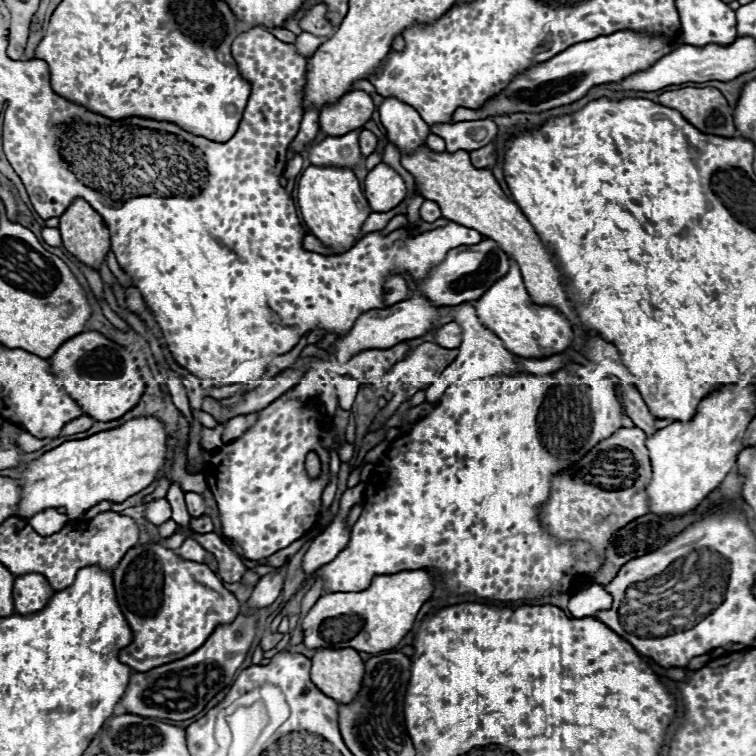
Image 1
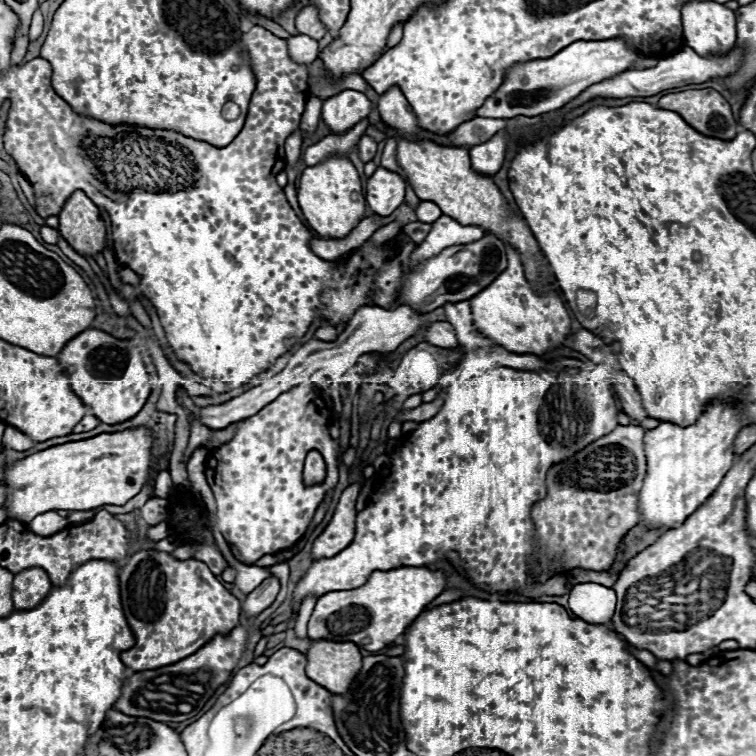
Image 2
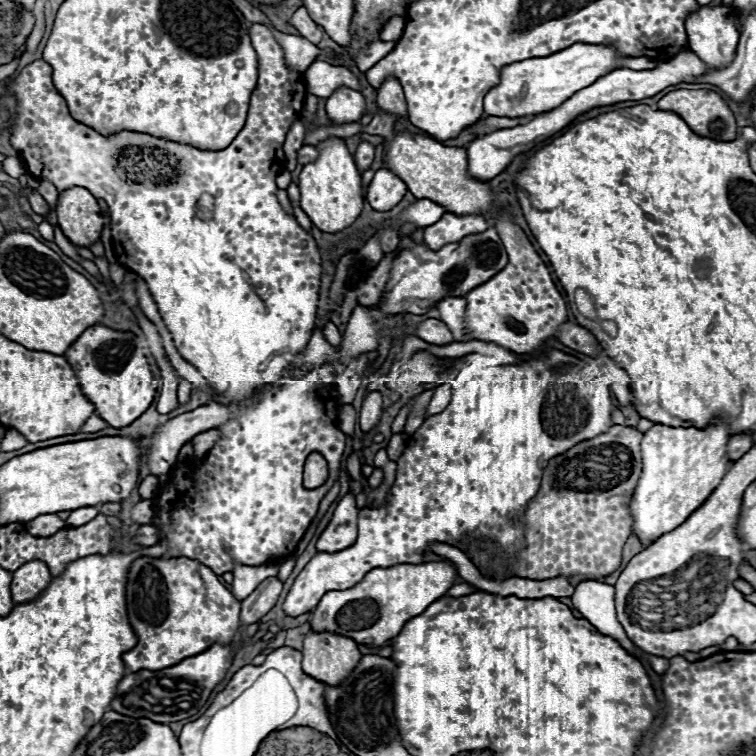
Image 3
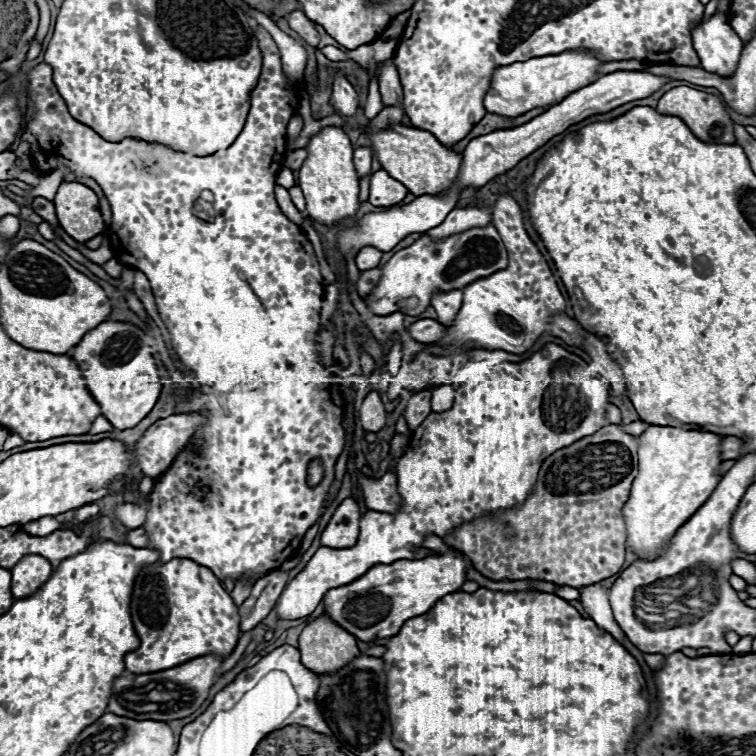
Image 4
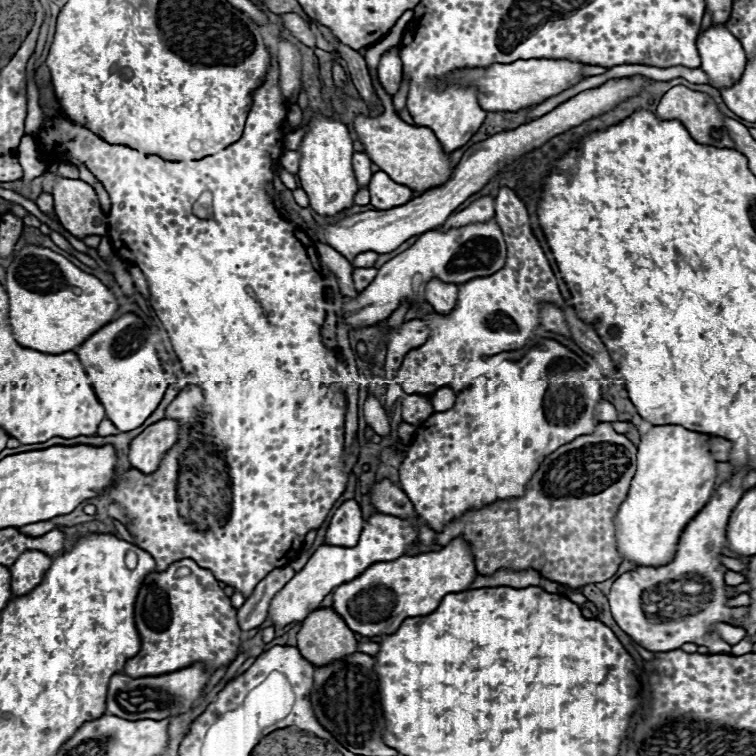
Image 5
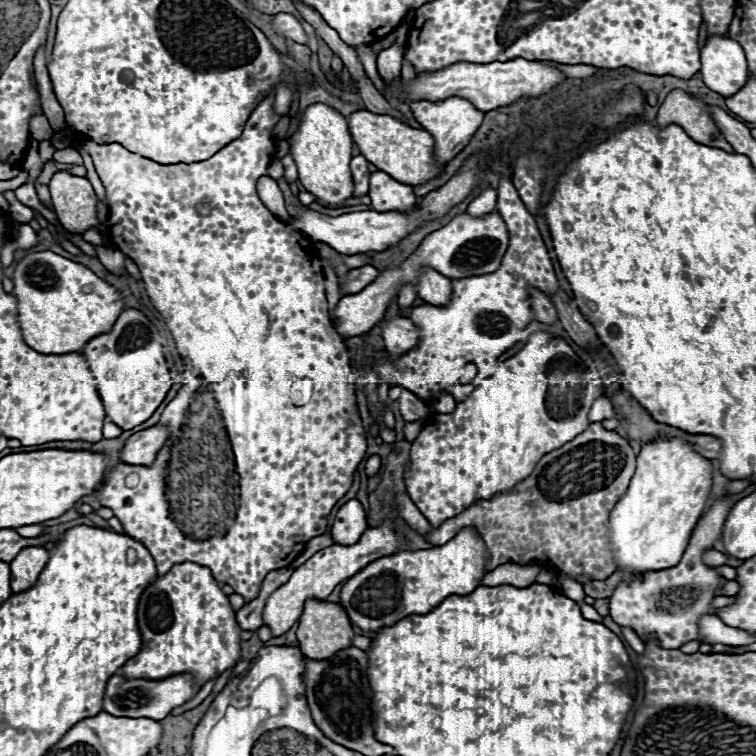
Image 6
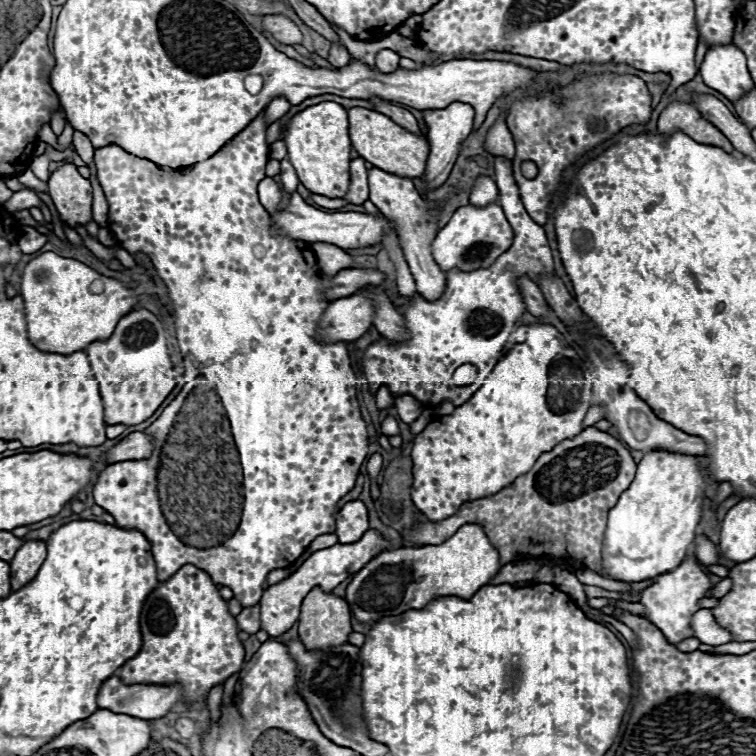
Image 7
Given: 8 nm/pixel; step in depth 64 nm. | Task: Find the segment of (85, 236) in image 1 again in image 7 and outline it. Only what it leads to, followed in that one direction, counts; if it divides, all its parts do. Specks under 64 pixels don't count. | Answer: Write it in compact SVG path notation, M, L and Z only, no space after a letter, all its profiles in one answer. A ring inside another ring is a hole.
M64 162L50 174L48 188L54 206L68 226L84 226L92 220L92 186L90 180L78 174L78 166Z

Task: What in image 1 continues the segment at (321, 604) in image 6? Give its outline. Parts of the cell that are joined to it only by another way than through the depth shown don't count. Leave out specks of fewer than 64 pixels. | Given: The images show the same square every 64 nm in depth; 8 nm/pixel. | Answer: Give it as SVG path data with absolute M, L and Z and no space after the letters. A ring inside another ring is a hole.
M316 648L310 678L330 698L352 702L360 690L364 662L354 648Z

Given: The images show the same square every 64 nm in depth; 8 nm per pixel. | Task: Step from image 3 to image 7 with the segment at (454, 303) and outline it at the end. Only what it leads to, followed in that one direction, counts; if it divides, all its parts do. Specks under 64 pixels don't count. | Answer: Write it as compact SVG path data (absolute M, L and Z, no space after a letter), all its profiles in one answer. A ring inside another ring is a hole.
M380 168L368 170L370 180L370 200L376 204L376 208L398 226L398 238L406 256L406 262L410 266L410 272L416 280L418 292L426 300L436 300L442 294L442 288L446 286L446 274L440 270L432 256L432 240L438 232L438 218L444 210L446 200L422 200L420 194L414 188L414 182L410 178L396 176L392 172L384 172Z

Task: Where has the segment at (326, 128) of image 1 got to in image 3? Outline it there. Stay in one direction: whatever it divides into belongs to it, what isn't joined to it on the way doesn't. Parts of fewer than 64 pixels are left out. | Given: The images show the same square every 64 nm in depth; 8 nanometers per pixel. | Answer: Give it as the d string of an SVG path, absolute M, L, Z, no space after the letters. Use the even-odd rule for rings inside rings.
M340 86L326 102L326 112L332 122L356 122L366 112L364 96L352 88Z

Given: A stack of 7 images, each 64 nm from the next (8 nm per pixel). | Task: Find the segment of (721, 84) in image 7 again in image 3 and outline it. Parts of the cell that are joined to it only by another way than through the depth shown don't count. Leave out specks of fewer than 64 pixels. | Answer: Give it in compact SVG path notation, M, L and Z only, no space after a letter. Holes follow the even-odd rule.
M702 6L686 20L690 50L712 70L728 66L736 56L740 32L734 26L734 10L726 6Z

